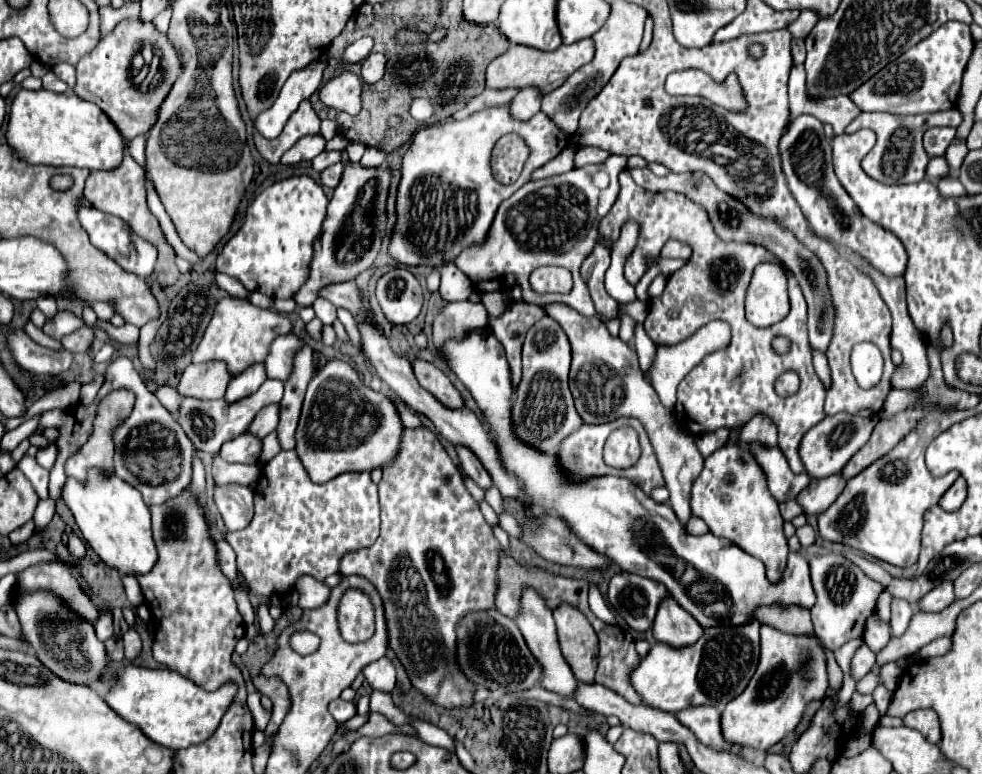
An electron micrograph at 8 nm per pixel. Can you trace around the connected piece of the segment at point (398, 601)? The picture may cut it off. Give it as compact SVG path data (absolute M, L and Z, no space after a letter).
M425 425L417 429L403 429L401 449L397 459L383 469L379 481L381 503L381 535L375 545L347 553L341 561L343 575L361 575L373 581L385 607L385 621L389 629L389 647L403 663L411 685L431 703L443 709L467 709L473 705L477 687L461 673L457 665L457 621L465 613L481 609L497 609L497 565L503 547L485 521L479 503L471 497L463 483L461 469L451 461L437 435Z

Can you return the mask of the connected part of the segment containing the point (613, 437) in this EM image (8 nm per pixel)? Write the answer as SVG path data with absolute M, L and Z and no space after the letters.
M615 429L605 443L605 463L611 467L631 467L639 461L641 447L635 429Z

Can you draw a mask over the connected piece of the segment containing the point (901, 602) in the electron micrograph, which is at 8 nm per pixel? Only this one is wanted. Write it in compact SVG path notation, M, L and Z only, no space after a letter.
M893 599L891 603L891 633L895 637L903 635L913 615L913 605L905 599Z

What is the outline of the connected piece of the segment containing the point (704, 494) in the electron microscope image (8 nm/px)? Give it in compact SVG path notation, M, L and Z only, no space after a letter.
M737 445L717 449L705 459L703 471L691 487L691 513L701 517L709 531L717 537L727 537L745 553L761 559L767 567L767 579L777 583L787 565L787 539L783 535L783 519L779 503L767 489L767 477L753 455L741 451Z

